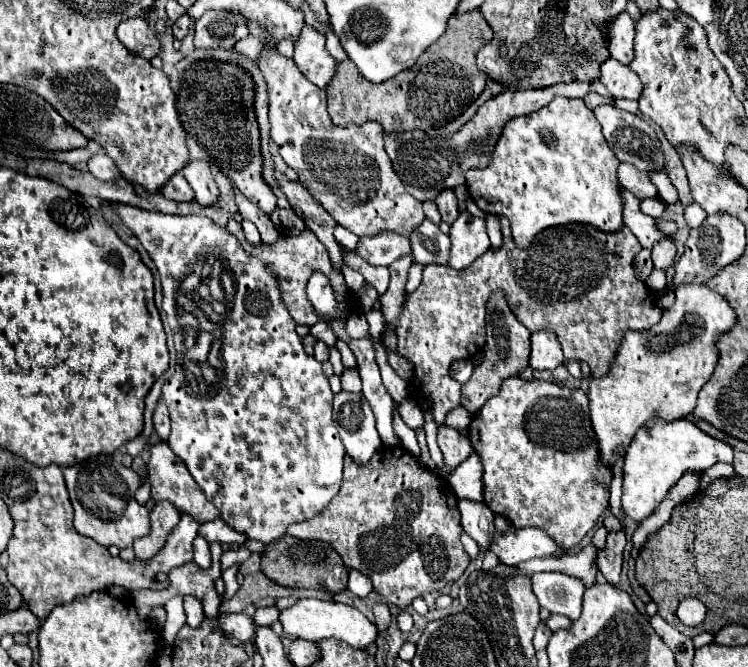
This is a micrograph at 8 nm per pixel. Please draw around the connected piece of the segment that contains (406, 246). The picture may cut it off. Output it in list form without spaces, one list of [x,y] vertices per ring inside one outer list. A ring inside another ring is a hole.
[[[376,233],[374,237],[360,237],[356,253],[370,265],[392,265],[398,257],[410,251],[410,241],[398,233]]]

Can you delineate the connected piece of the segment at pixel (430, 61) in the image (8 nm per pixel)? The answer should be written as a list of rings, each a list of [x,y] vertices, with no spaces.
[[[478,11],[452,15],[446,33],[422,53],[412,69],[378,85],[366,81],[350,59],[338,63],[334,77],[326,87],[332,121],[340,127],[378,121],[386,133],[404,133],[412,129],[426,131],[454,121],[478,99],[482,85],[488,81],[488,75],[476,65],[476,53],[488,41],[488,35],[492,35],[492,29]]]

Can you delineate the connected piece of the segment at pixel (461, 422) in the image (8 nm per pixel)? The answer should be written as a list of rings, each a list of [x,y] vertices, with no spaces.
[[[458,407],[458,409],[452,409],[446,417],[446,425],[458,429],[458,431],[466,431],[468,425],[470,425],[470,413],[464,409],[464,407]]]

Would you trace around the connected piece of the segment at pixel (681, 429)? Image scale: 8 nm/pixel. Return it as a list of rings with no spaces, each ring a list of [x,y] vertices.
[[[656,417],[656,421],[648,421],[634,435],[626,457],[624,457],[624,487],[622,487],[622,511],[634,521],[644,521],[654,513],[654,509],[662,503],[668,489],[684,475],[684,473],[702,473],[714,463],[724,461],[732,463],[732,447],[724,441],[718,441],[698,429],[688,419],[664,421]]]

